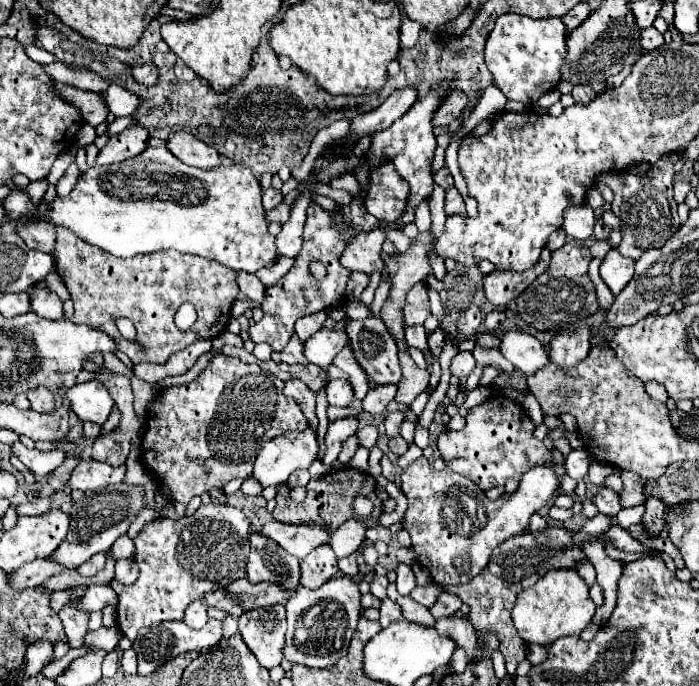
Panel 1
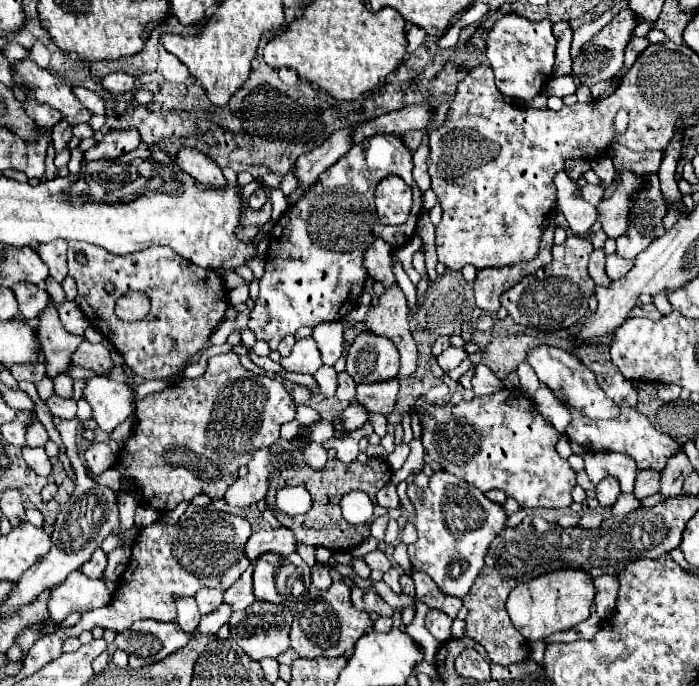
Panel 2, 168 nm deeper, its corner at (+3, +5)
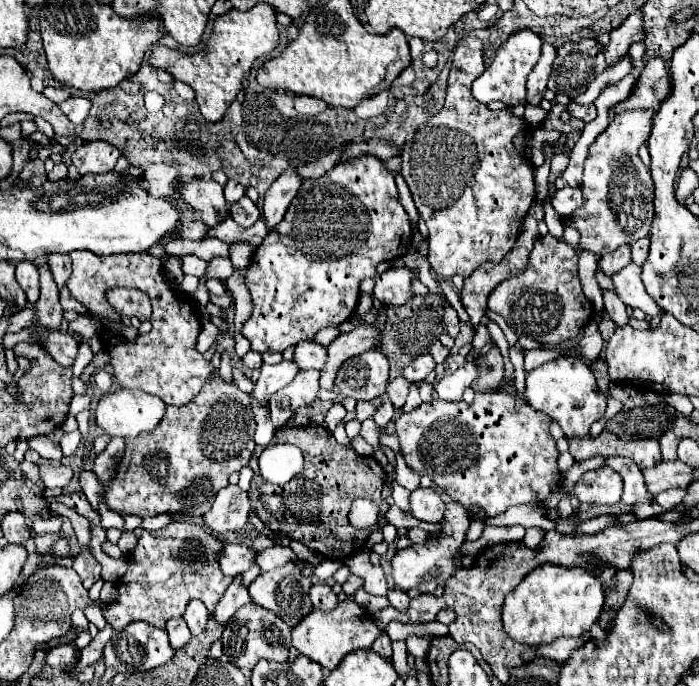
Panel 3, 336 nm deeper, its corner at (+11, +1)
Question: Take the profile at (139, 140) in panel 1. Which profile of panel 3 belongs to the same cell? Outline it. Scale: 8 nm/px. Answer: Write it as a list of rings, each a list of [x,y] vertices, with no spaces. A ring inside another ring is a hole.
[[[86,142],[78,146],[72,154],[72,162],[78,168],[80,174],[98,174],[98,172],[110,172],[114,170],[116,162],[120,158],[120,150],[108,142]]]

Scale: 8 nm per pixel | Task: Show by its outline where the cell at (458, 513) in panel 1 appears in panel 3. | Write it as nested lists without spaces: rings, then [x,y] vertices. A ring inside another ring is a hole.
[[[448,502],[446,504],[446,512],[444,518],[440,522],[442,530],[446,532],[434,532],[428,536],[428,540],[424,544],[412,544],[404,550],[398,550],[396,556],[392,558],[392,568],[394,568],[394,582],[400,590],[408,592],[410,588],[416,588],[418,592],[428,592],[434,594],[436,588],[442,584],[446,586],[450,582],[450,578],[460,570],[456,566],[456,560],[462,556],[462,544],[466,542],[466,532],[470,528],[470,512],[460,506],[460,502]]]

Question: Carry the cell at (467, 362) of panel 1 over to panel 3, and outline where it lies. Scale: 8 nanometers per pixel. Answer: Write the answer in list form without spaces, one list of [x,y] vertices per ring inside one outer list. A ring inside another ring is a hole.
[[[424,354],[424,356],[418,356],[414,362],[410,362],[410,364],[406,366],[402,376],[404,376],[406,380],[418,382],[418,380],[424,380],[434,368],[436,368],[436,362],[434,362],[432,354]]]

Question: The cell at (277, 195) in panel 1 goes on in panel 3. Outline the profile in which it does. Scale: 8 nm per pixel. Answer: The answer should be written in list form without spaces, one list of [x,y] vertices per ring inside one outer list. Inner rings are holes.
[[[242,196],[238,202],[230,206],[230,216],[238,226],[250,228],[260,218],[260,208],[248,196]]]

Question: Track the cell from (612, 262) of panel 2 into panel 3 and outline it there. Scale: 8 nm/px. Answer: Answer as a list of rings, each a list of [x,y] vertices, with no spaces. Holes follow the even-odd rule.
[[[628,264],[624,270],[612,274],[612,284],[614,292],[618,298],[628,306],[628,308],[640,308],[646,316],[658,316],[662,314],[660,306],[648,296],[642,280],[640,280],[642,268],[638,264]]]

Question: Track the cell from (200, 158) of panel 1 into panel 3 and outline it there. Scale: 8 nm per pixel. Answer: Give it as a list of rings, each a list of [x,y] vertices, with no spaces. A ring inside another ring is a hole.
[[[194,178],[192,182],[180,182],[180,196],[188,206],[200,210],[200,218],[208,226],[218,226],[228,210],[222,186],[214,180]]]

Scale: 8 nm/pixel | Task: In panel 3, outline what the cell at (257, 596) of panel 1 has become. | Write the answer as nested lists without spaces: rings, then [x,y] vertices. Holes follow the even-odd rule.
[[[200,600],[188,602],[186,612],[184,612],[184,620],[186,620],[186,624],[188,624],[188,628],[194,636],[198,636],[204,630],[204,626],[208,622],[208,616],[210,616],[210,612],[204,606],[204,602],[200,602]]]

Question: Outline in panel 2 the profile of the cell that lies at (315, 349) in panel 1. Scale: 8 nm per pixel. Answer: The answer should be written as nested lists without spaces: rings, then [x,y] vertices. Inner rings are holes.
[[[312,338],[298,340],[292,348],[292,354],[280,360],[280,366],[286,372],[300,372],[300,374],[314,374],[322,362],[320,362],[320,352],[316,350],[316,342]]]

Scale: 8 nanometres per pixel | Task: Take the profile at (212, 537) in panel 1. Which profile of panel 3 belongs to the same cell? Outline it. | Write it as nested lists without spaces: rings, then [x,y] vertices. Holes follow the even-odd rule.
[[[172,520],[166,528],[154,532],[136,528],[134,534],[138,544],[128,556],[126,574],[116,584],[118,596],[104,608],[104,618],[116,632],[138,620],[164,628],[170,618],[184,614],[192,598],[202,600],[210,612],[214,610],[230,584],[230,578],[220,574],[220,566],[216,566],[216,554],[226,546],[226,540],[208,534],[204,524],[186,520]]]

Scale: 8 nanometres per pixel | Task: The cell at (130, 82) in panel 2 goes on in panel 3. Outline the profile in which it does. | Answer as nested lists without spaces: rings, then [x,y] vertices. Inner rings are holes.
[[[72,96],[72,98],[68,98],[66,102],[60,104],[62,112],[64,112],[76,126],[80,126],[80,124],[84,122],[84,118],[88,116],[90,106],[92,106],[92,100],[82,98],[82,96]]]

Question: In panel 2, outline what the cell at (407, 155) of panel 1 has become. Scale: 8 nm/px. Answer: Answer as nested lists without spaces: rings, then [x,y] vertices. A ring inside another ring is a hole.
[[[380,134],[368,138],[368,144],[364,140],[352,146],[344,154],[344,158],[340,158],[324,174],[320,174],[320,182],[316,180],[316,184],[308,188],[306,194],[296,204],[292,204],[270,230],[270,244],[264,258],[266,266],[264,276],[260,280],[260,294],[256,298],[254,310],[250,312],[248,328],[256,334],[258,340],[268,342],[270,350],[276,350],[278,342],[284,336],[288,334],[294,336],[296,330],[300,330],[302,326],[318,326],[322,322],[344,320],[346,314],[358,306],[358,298],[364,292],[368,272],[362,266],[362,260],[368,246],[372,246],[374,240],[378,238],[388,242],[392,248],[404,246],[414,236],[420,214],[422,214],[422,192],[412,180],[412,152],[402,144],[402,140],[394,134]],[[390,174],[400,176],[412,188],[414,194],[410,218],[400,226],[382,224],[374,204],[374,190],[378,182]]]

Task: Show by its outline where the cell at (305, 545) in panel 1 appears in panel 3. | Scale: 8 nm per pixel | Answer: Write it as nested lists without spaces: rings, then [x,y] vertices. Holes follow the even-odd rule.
[[[228,544],[220,554],[220,568],[226,576],[238,576],[256,566],[258,550],[244,544]]]

